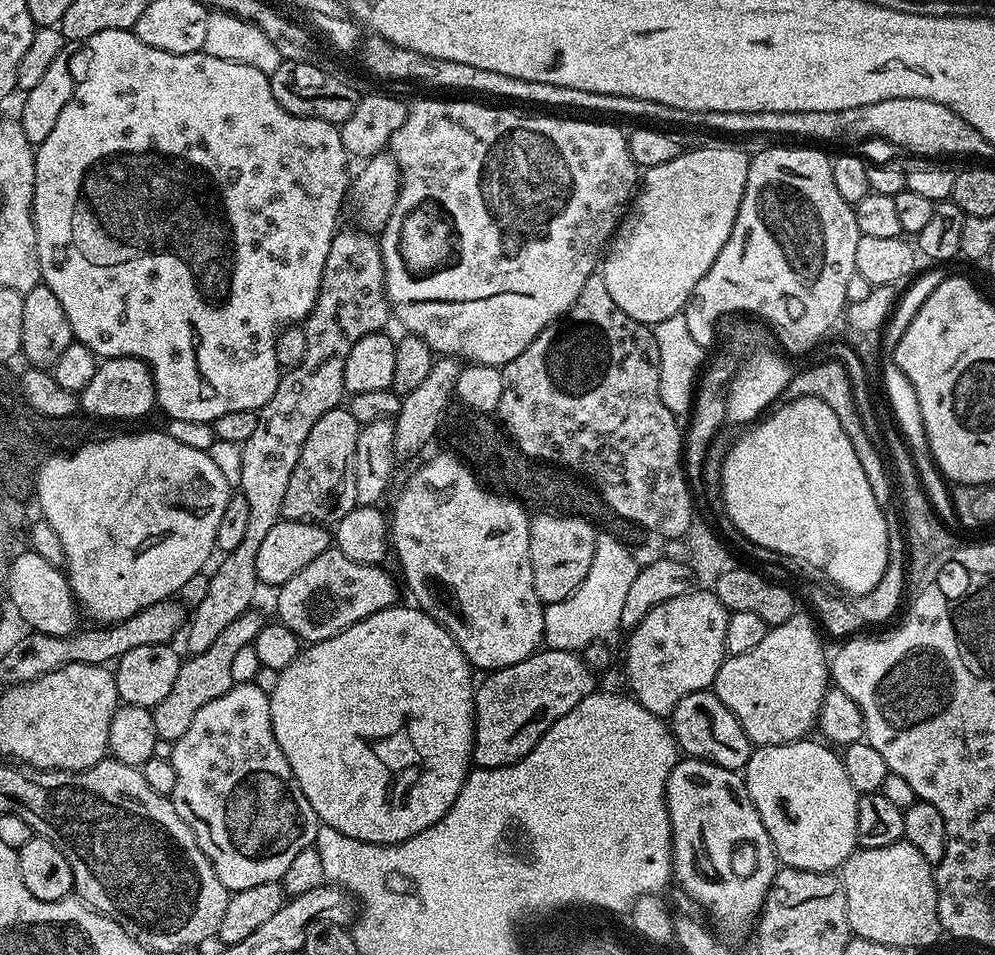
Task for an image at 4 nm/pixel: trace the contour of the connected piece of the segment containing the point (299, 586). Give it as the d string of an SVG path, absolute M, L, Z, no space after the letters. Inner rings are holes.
M334 546L327 548L310 566L302 566L294 578L279 585L280 593L276 596L279 623L285 624L301 641L315 642L338 634L362 618L370 618L370 614L378 614L378 610L393 607L397 603L396 584L386 569L350 562Z

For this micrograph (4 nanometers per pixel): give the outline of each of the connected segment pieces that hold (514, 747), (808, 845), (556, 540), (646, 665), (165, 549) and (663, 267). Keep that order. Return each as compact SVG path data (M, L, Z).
M549 647L538 650L522 662L489 671L485 676L488 677L481 684L479 681L474 688L476 732L472 735L472 764L478 768L501 768L518 762L523 756L530 754L530 750L534 750L542 734L546 734L546 730L550 730L550 726L554 726L558 718L570 714L570 710L574 710L574 706L582 702L582 698L591 696L598 688L597 673L585 665L580 652Z
M812 739L753 747L742 779L783 867L836 872L858 847L860 796L846 775L843 759L827 743Z
M541 511L531 517L528 529L530 530L530 566L534 574L534 590L543 605L562 602L562 598L570 598L574 590L586 578L586 570L590 570L590 562L594 562L594 542L598 535L592 521L583 520L581 516L557 514Z
M689 590L680 596L670 598L670 602L662 602L656 604L646 614L646 618L642 618L642 622L637 628L631 629L628 640L628 653L624 656L624 664L628 667L628 684L631 695L642 706L646 706L646 710L650 710L650 714L659 716L661 718L671 717L674 706L678 706L678 702L682 702L682 698L686 698L686 694L694 694L695 692L702 692L711 689L716 683L716 675L726 659L724 647L726 646L726 622L728 621L728 609L720 599L716 597L715 591L708 590L708 592L696 592L697 590Z
M140 432L137 436L112 436L109 440L98 439L81 444L76 451L48 457L35 474L34 500L40 503L39 515L46 522L50 522L50 526L54 526L54 531L62 542L68 584L83 615L85 612L90 619L96 620L92 622L97 625L111 626L138 614L154 602L175 597L177 595L175 592L179 588L186 587L203 570L204 563L211 558L216 548L218 521L226 511L228 500L234 495L234 488L226 482L226 478L218 471L218 466L214 466L214 461L208 457L203 447L195 448L194 445L187 444L176 436L167 436L164 432Z
M724 144L718 145L717 148L712 147L687 149L678 158L670 158L670 162L662 162L662 166L647 169L642 176L642 190L633 195L623 220L620 221L608 242L602 257L602 275L606 282L606 290L610 290L610 298L614 298L614 302L618 302L618 307L626 310L626 314L630 314L630 318L634 318L638 322L653 326L672 315L683 313L684 304L690 298L694 286L698 286L698 282L702 282L702 274L706 274L706 270L710 270L710 266L714 266L714 258L718 258L718 250L722 250L722 246L726 246L726 238L730 238L730 230L734 230L734 222L738 218L738 206L742 206L742 194L746 190L746 174L750 156L740 148L727 148Z

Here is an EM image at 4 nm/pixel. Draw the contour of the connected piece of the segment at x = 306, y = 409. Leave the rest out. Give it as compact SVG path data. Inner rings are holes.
M341 227L330 242L330 254L326 254L326 266L322 266L318 296L310 314L302 322L306 354L298 366L281 375L274 398L258 409L258 427L242 445L242 478L238 492L246 498L246 506L250 506L250 519L241 544L223 553L224 561L209 578L204 597L197 602L193 612L191 609L186 624L187 651L191 655L202 654L202 650L207 650L218 639L218 634L234 622L234 618L253 607L252 599L258 589L258 550L266 534L270 534L282 519L290 474L294 474L294 466L298 466L298 454L302 454L302 446L306 438L310 438L310 430L314 430L314 422L318 422L322 414L341 407L345 399L346 354L350 354L350 346L354 346L358 338L389 327L390 305L384 292L380 245L375 235L357 228Z

